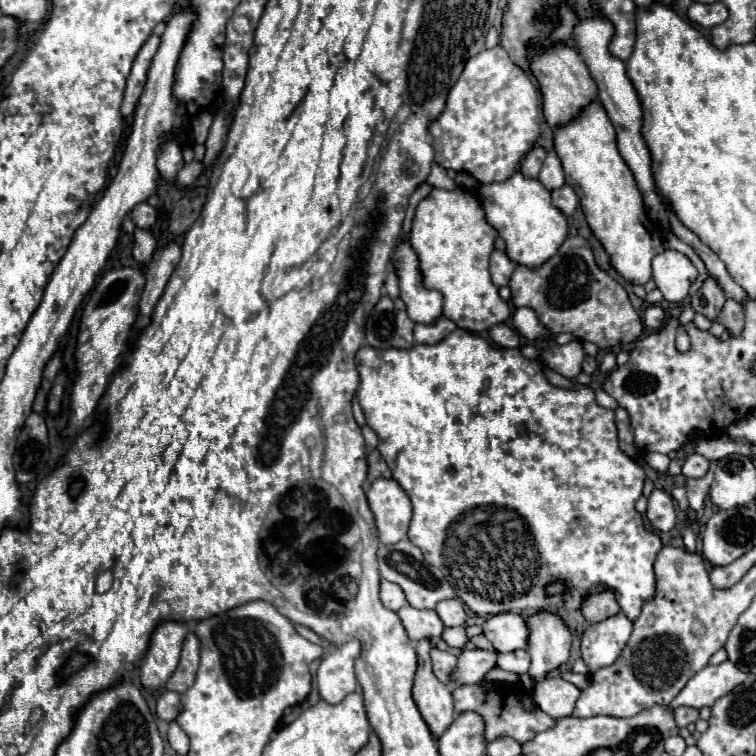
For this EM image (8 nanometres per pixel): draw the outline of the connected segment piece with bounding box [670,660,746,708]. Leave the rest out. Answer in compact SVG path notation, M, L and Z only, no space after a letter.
M730 660L718 664L718 666L706 666L698 674L694 674L688 684L682 688L682 692L672 700L670 708L678 706L692 706L692 708L704 708L712 706L718 698L726 696L730 690L734 690L738 684L746 680L746 674L736 668Z

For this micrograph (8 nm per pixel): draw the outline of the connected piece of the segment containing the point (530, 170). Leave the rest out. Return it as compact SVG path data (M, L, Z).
M534 146L526 154L526 158L522 160L522 168L520 168L522 174L528 176L528 178L538 178L538 172L540 172L540 166L542 166L544 158L546 158L546 150L540 148L540 146Z

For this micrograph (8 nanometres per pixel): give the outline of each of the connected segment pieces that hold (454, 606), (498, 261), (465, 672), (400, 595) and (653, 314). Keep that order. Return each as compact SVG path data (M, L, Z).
M444 600L436 606L436 614L440 616L446 628L452 626L466 626L466 612L462 600Z
M494 250L490 254L490 276L498 288L506 286L510 282L514 268L516 268L516 264L502 250Z
M464 650L458 656L458 664L452 670L452 682L458 686L480 682L490 668L496 666L496 652L488 650Z
M382 580L380 582L380 600L382 604L388 608L388 610L400 610L406 600L404 600L404 592L400 592L400 586L388 582L388 580Z
M650 306L644 314L644 322L648 328L652 330L658 330L662 328L662 322L664 322L664 310L660 306Z

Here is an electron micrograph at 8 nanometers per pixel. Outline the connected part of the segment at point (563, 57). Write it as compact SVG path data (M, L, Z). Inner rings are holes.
M558 44L548 50L532 48L530 54L532 54L532 74L540 82L540 92L544 98L544 118L550 128L570 124L576 116L580 116L584 108L588 108L594 100L598 100L598 86L576 50Z

